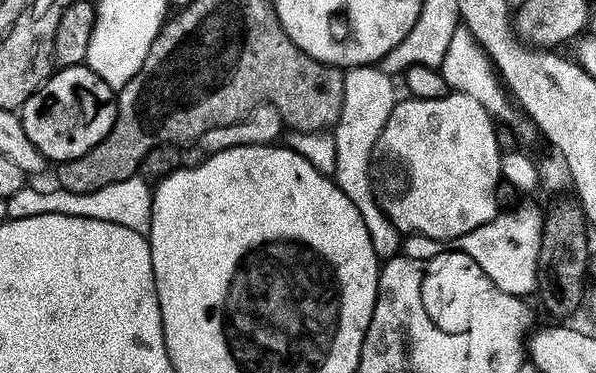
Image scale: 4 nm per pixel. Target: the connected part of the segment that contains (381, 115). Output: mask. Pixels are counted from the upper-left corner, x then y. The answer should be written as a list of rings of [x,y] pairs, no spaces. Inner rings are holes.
[[[349,67],[343,75],[345,96],[342,101],[341,116],[335,123],[332,135],[336,146],[336,168],[333,175],[335,182],[348,196],[365,220],[365,226],[373,240],[373,248],[380,260],[397,257],[404,241],[402,232],[388,220],[374,198],[370,184],[370,166],[374,157],[376,140],[381,136],[396,101],[393,77],[384,73],[379,67]]]

